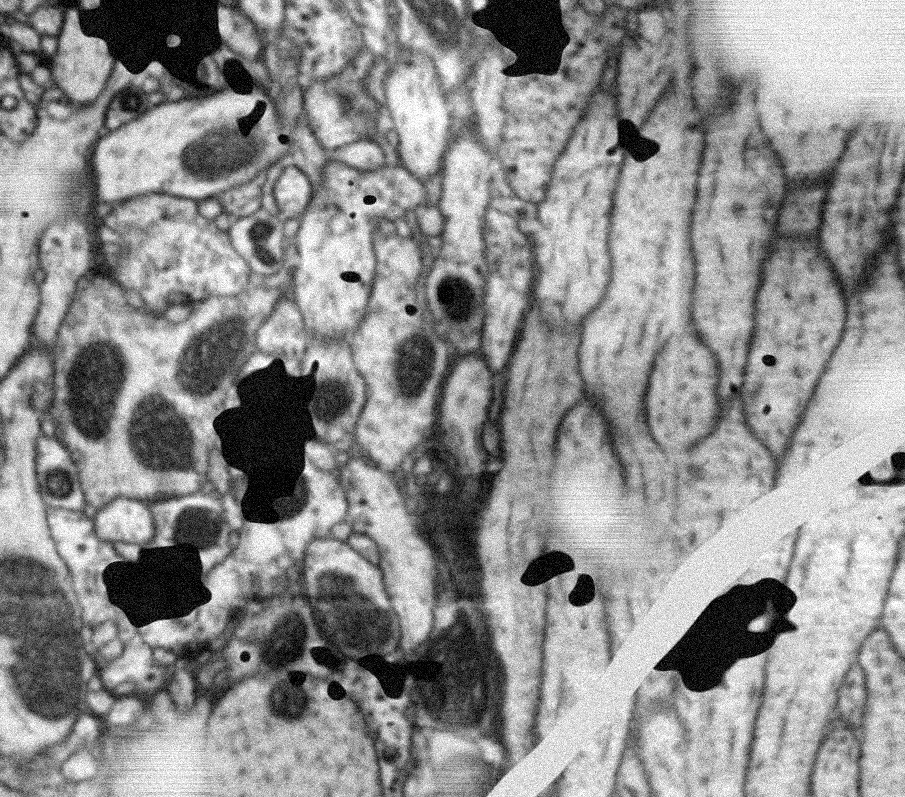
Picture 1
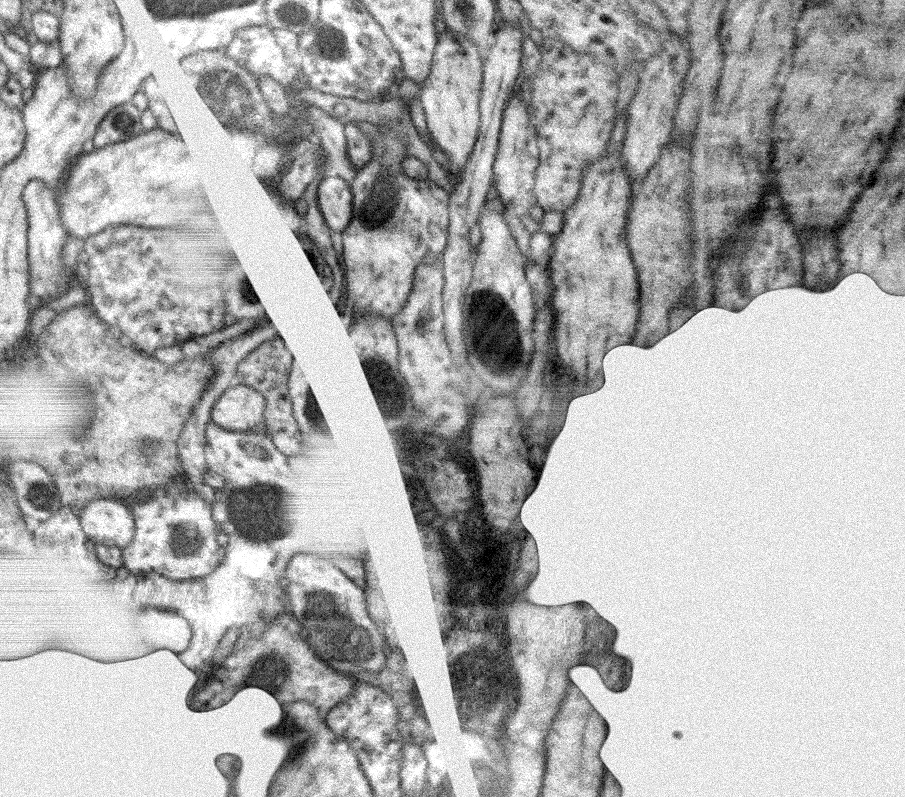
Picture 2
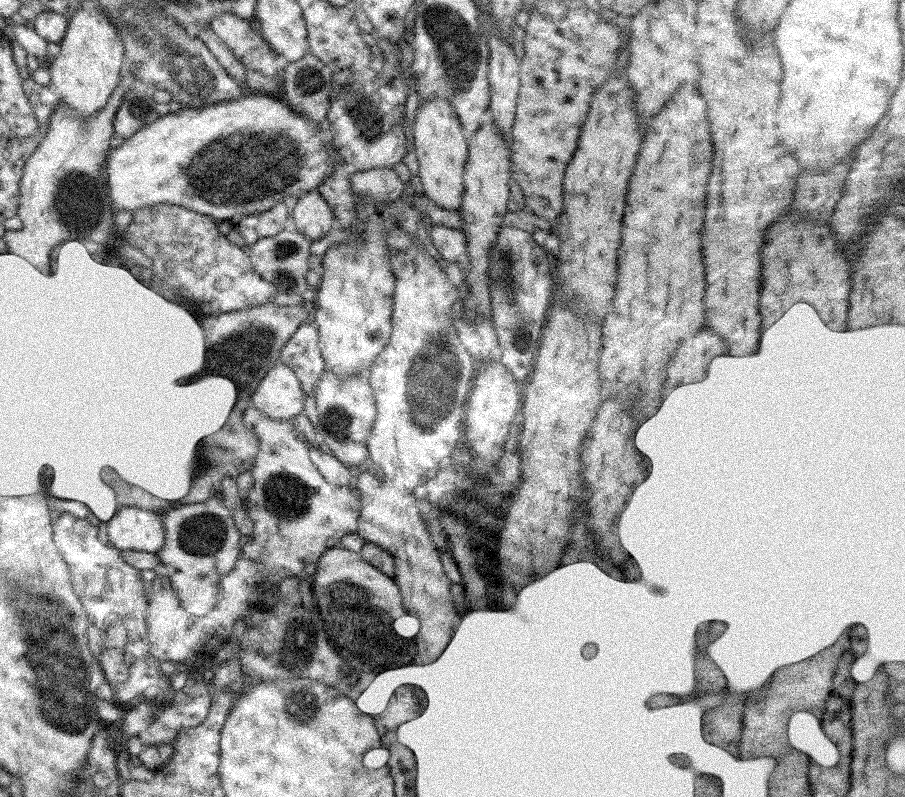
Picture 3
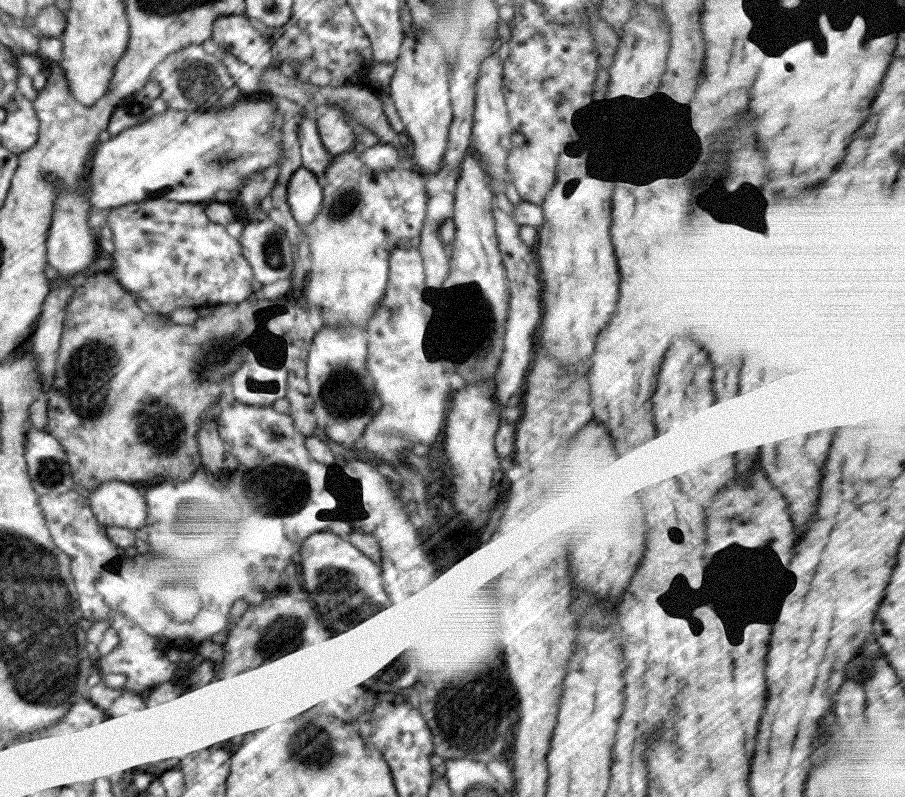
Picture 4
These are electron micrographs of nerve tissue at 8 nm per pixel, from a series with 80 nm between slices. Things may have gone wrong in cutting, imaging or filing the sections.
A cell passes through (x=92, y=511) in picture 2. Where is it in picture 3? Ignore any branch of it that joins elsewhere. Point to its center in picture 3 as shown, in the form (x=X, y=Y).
(x=132, y=529)

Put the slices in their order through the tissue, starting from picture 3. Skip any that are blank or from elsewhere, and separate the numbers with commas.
3, 1, 4, 2

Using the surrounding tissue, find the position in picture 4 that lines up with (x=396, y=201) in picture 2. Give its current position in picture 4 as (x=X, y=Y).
(x=365, y=190)

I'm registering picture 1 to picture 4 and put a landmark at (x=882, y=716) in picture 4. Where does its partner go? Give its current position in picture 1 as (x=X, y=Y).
(x=882, y=710)

